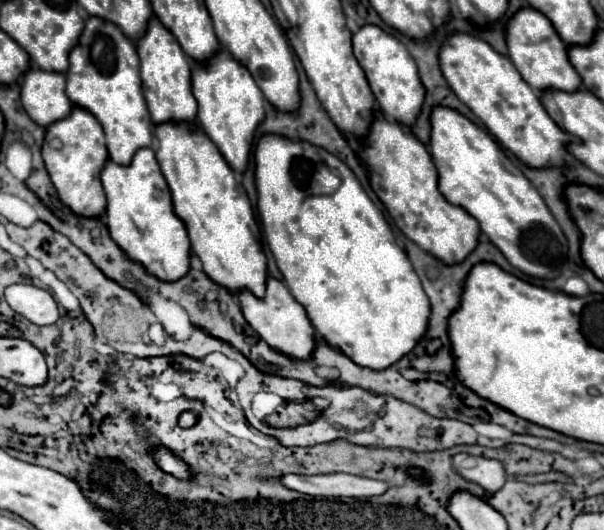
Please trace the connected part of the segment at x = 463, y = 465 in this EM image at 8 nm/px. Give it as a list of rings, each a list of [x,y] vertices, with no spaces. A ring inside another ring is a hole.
[[[458,453],[454,457],[454,469],[468,481],[478,483],[486,491],[498,491],[506,483],[506,469],[496,459],[474,457],[468,453]]]

